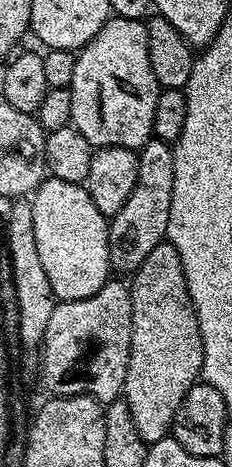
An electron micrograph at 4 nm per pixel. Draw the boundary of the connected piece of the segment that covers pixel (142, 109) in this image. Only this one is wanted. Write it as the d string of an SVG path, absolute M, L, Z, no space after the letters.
M111 16L102 27L102 31L98 31L98 35L94 35L94 39L90 39L90 43L86 43L84 48L76 53L76 62L74 63L74 79L70 86L70 111L72 112L72 124L76 126L78 131L82 131L82 135L86 135L86 139L93 147L126 147L127 149L140 150L147 141L153 140L154 127L154 109L157 106L158 97L161 92L160 84L154 79L154 71L150 67L150 51L148 50L148 26L139 17L118 17Z

